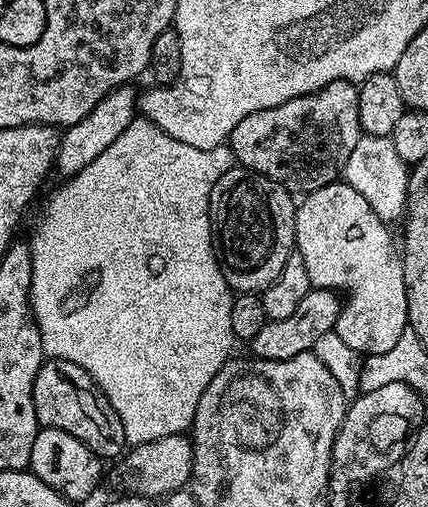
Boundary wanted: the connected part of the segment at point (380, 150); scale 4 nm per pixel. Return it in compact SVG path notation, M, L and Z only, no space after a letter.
M367 134L355 144L351 156L347 156L343 178L359 192L359 196L363 196L363 200L367 200L367 204L371 204L371 212L375 212L381 222L393 224L397 217L398 221L406 213L410 173L410 167L399 160L392 137L376 138Z

